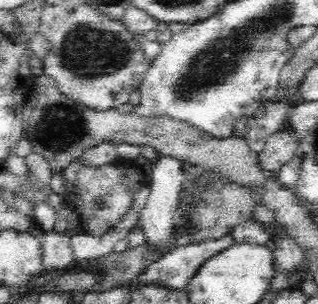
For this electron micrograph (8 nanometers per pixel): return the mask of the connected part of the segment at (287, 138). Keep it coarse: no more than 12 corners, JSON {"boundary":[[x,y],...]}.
{"boundary":[[284,129],[257,155],[273,176],[297,156],[298,143]]}

